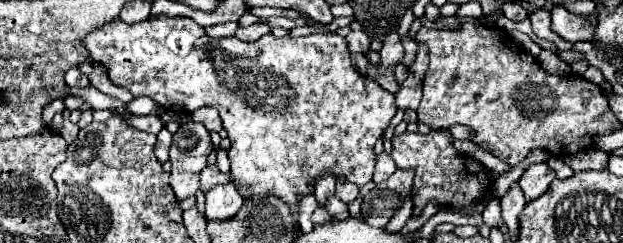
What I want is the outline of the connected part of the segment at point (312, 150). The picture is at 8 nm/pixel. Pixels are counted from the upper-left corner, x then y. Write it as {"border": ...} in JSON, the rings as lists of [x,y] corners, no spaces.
{"border":[[[150,16],[144,22],[138,24],[126,24],[120,18],[114,18],[112,22],[104,24],[102,28],[96,28],[94,32],[90,32],[82,44],[86,46],[86,50],[90,52],[94,62],[100,62],[102,66],[106,66],[108,70],[108,78],[112,80],[112,84],[122,86],[126,90],[132,92],[132,96],[150,96],[152,100],[156,100],[156,104],[170,108],[170,106],[178,106],[180,112],[188,112],[192,114],[194,110],[202,108],[202,106],[212,106],[220,112],[222,122],[224,122],[224,130],[228,132],[228,138],[232,142],[230,150],[228,150],[228,158],[230,158],[230,172],[234,176],[234,184],[238,188],[238,192],[242,196],[254,196],[254,194],[274,194],[278,198],[282,198],[290,208],[292,208],[292,216],[294,222],[298,224],[298,196],[300,194],[312,194],[314,192],[314,184],[318,182],[318,178],[322,176],[322,172],[332,170],[336,178],[346,178],[358,186],[364,186],[366,182],[372,180],[372,172],[374,172],[374,162],[376,162],[376,154],[374,154],[374,144],[376,140],[384,134],[384,130],[390,126],[390,120],[396,114],[396,104],[394,104],[394,96],[386,90],[382,90],[378,84],[374,84],[374,80],[360,76],[356,72],[356,68],[350,62],[350,52],[346,48],[346,42],[342,36],[338,34],[310,34],[310,36],[302,36],[302,38],[276,38],[272,34],[262,36],[260,40],[246,44],[238,38],[210,38],[206,36],[204,28],[198,26],[194,20],[190,18],[170,18],[170,16]]]}

